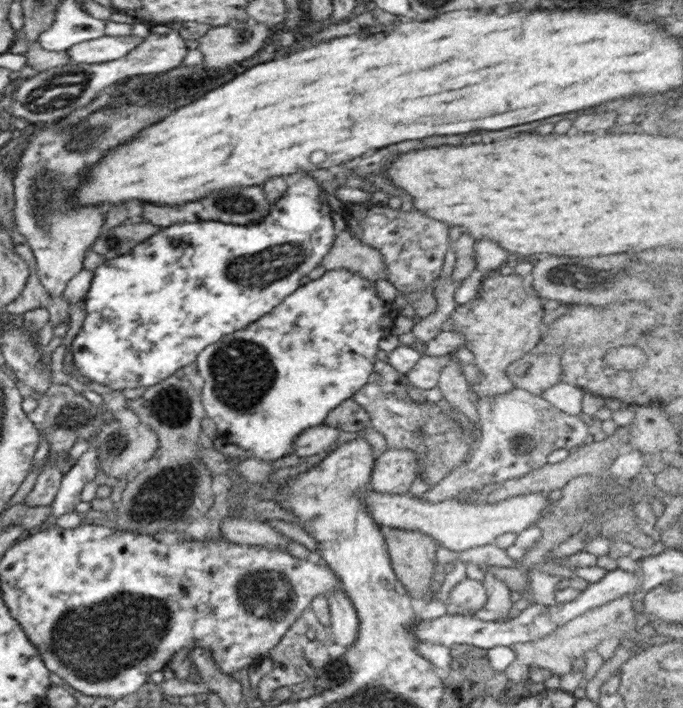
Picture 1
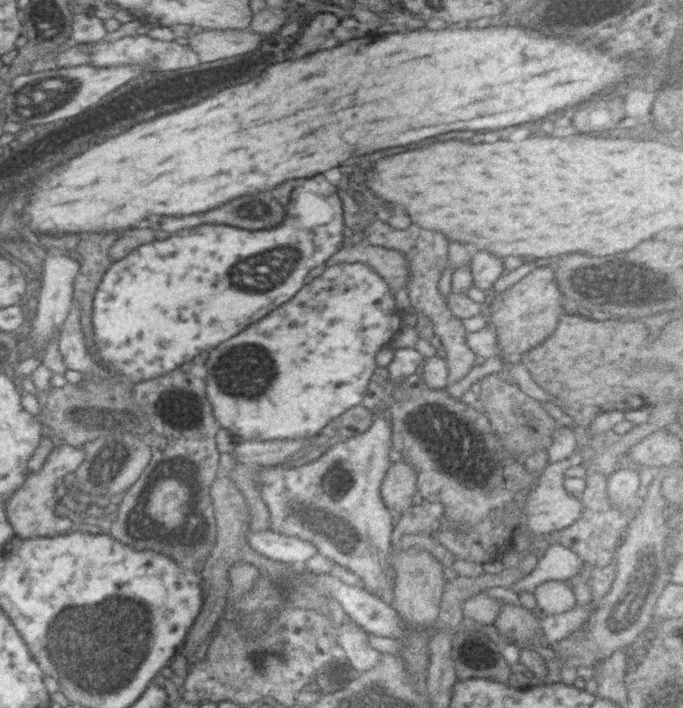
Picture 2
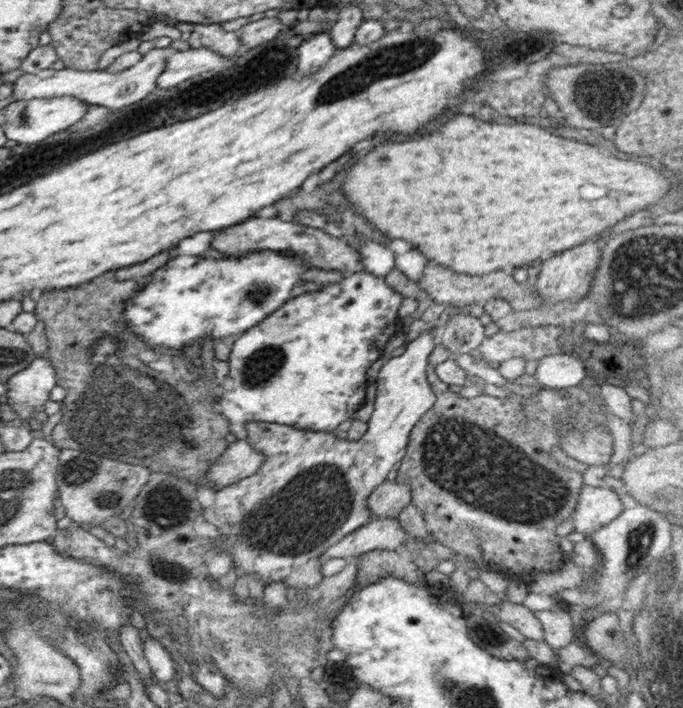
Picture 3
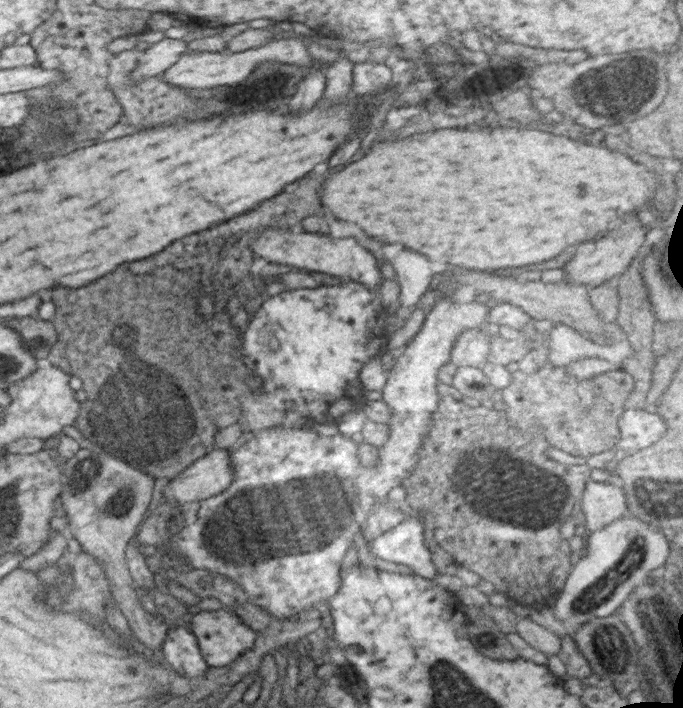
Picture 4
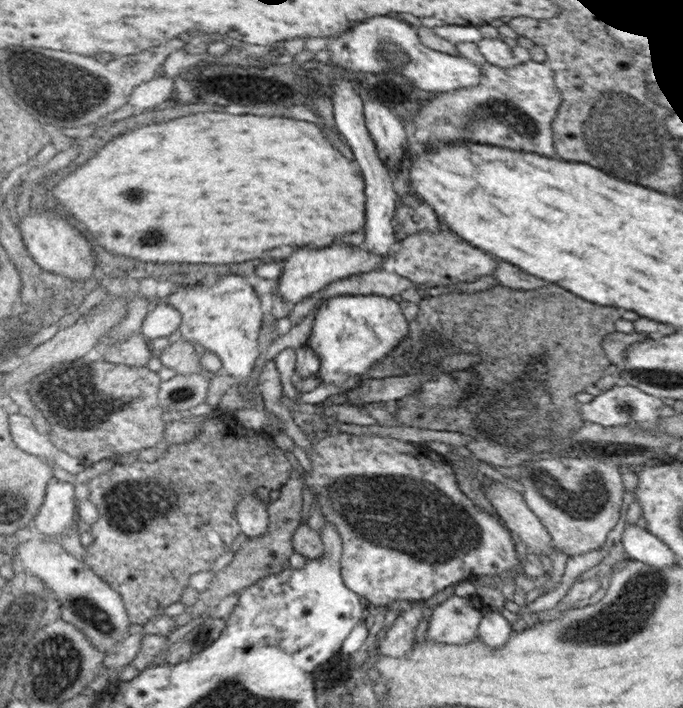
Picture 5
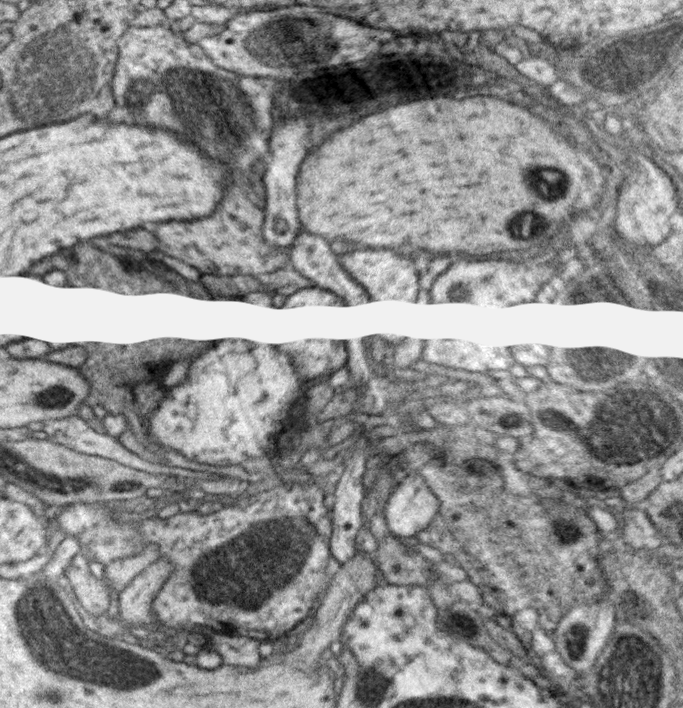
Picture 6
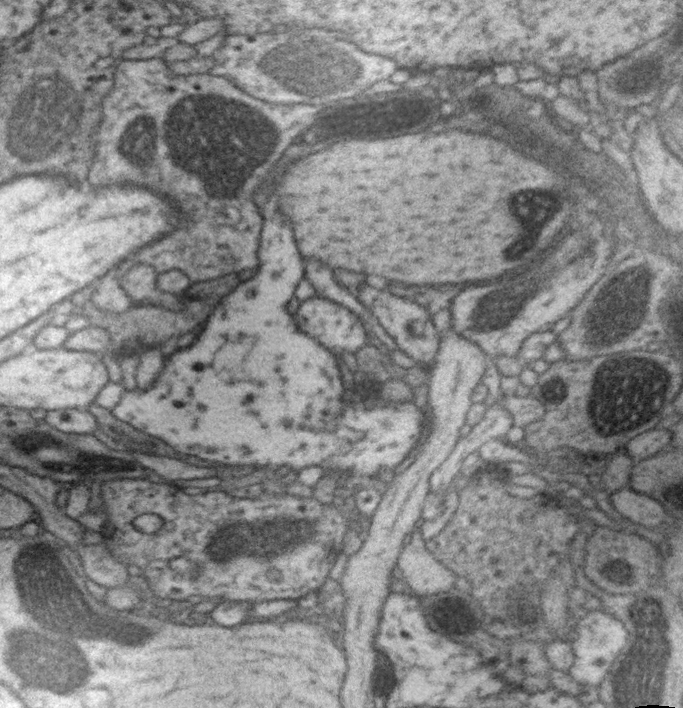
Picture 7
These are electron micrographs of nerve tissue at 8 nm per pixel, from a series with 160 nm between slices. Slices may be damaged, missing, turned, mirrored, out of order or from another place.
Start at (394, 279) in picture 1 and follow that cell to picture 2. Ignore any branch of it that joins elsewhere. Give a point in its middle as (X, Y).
(427, 251)

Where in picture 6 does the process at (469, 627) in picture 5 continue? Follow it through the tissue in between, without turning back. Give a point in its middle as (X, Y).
(237, 651)

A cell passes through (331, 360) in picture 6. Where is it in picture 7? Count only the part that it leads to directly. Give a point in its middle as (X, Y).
(335, 328)

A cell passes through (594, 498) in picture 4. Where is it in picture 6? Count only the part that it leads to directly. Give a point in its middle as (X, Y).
(641, 534)

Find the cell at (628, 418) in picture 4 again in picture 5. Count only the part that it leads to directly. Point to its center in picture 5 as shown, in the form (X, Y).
(29, 441)

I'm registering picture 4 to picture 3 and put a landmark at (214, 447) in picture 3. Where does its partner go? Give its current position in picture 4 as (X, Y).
(208, 443)

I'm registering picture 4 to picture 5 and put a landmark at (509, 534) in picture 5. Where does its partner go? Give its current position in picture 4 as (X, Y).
(169, 543)

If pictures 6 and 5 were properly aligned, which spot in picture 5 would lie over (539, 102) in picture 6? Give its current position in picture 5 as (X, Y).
(149, 119)

